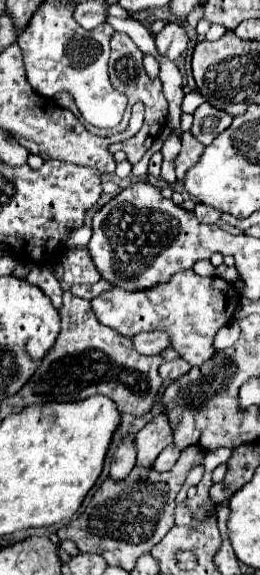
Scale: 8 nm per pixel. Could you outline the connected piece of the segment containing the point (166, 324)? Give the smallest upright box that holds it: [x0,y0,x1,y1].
[90,270,240,366]

